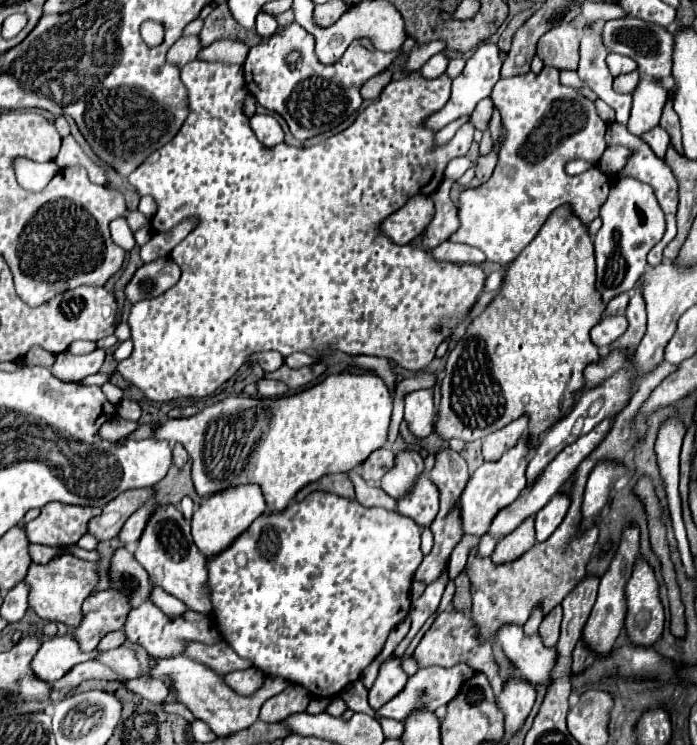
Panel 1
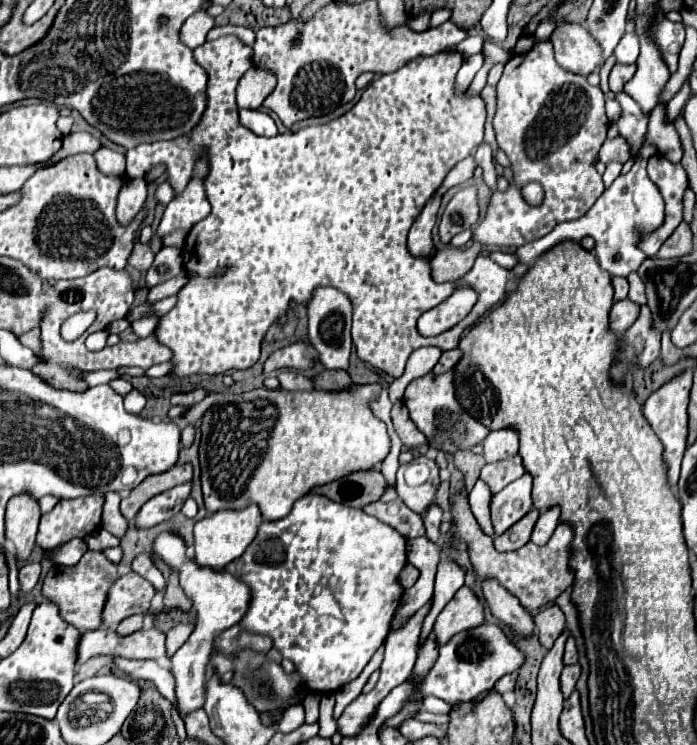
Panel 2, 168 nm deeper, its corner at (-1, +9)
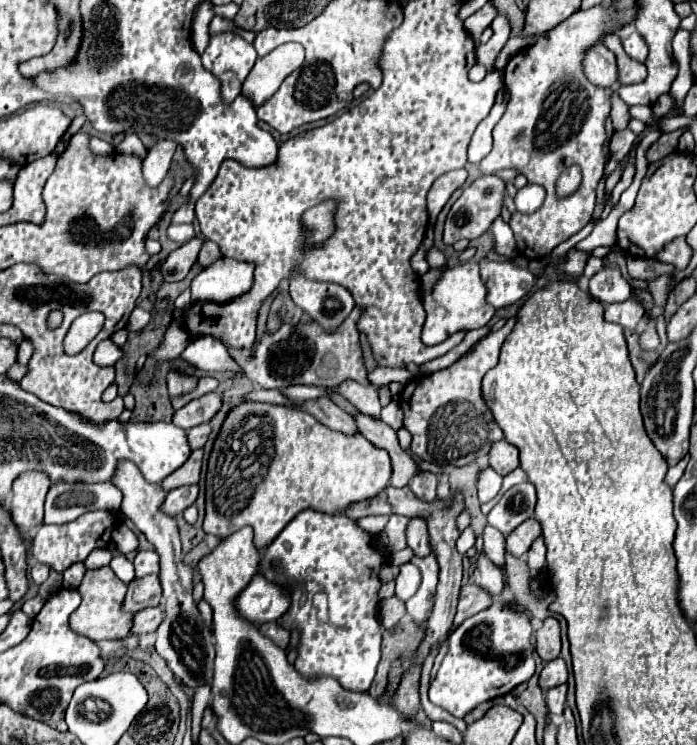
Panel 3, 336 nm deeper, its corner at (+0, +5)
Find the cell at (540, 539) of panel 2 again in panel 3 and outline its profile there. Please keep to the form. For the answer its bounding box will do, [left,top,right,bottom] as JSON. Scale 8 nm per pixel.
[527,537,545,569]

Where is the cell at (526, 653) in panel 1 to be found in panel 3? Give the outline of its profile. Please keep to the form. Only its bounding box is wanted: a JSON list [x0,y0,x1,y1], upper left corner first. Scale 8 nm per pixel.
[473,553,503,597]

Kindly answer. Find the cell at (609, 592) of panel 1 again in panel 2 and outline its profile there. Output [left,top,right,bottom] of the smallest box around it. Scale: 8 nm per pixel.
[562,639,578,665]

